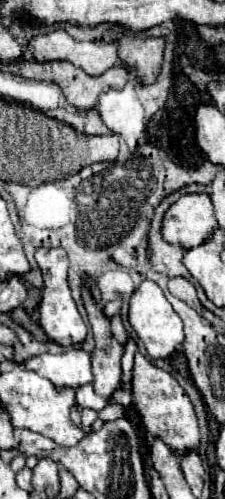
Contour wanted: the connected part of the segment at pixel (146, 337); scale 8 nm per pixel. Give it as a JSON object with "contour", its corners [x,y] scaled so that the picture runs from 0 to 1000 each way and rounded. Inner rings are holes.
{"contour":[[[636,561],[618,577],[591,585],[573,601],[573,649],[609,665],[636,693],[653,697],[662,717],[742,717],[822,677],[804,637],[769,625],[760,609],[733,601],[716,577],[671,561]]]}

